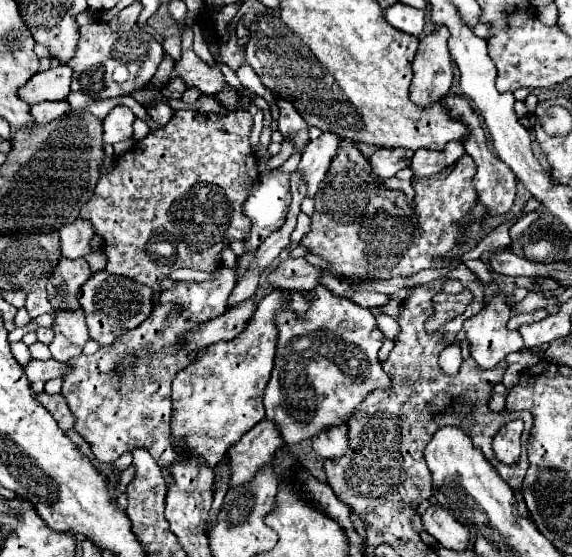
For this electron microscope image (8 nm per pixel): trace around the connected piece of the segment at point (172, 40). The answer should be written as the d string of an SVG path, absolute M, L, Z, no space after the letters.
M168 37L168 39L164 41L164 51L178 61L178 59L180 59L180 37Z

